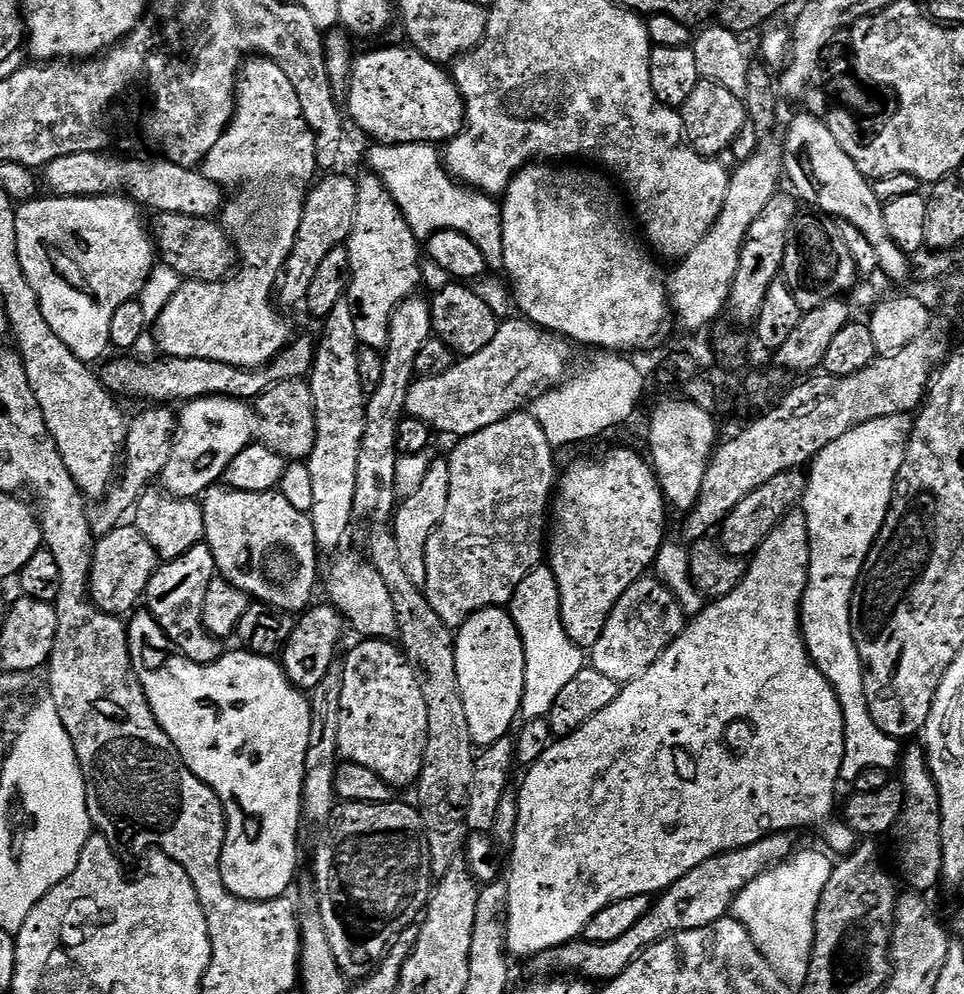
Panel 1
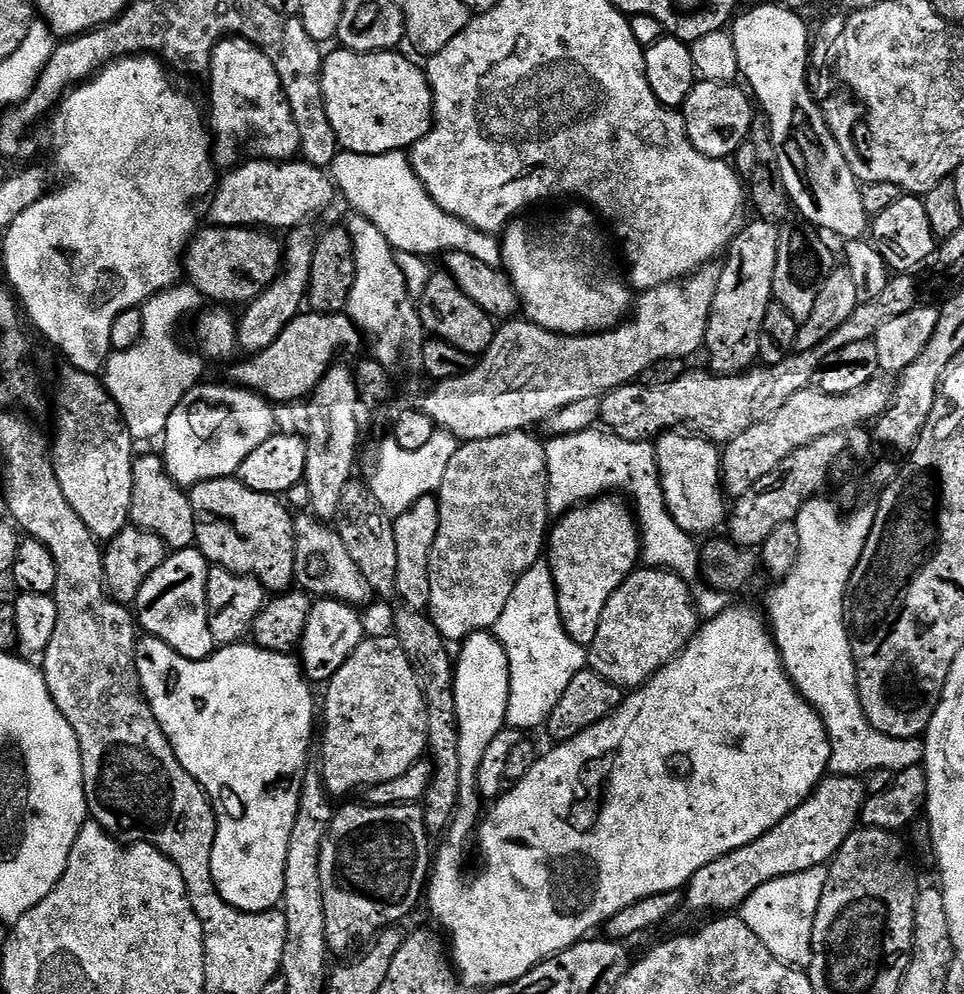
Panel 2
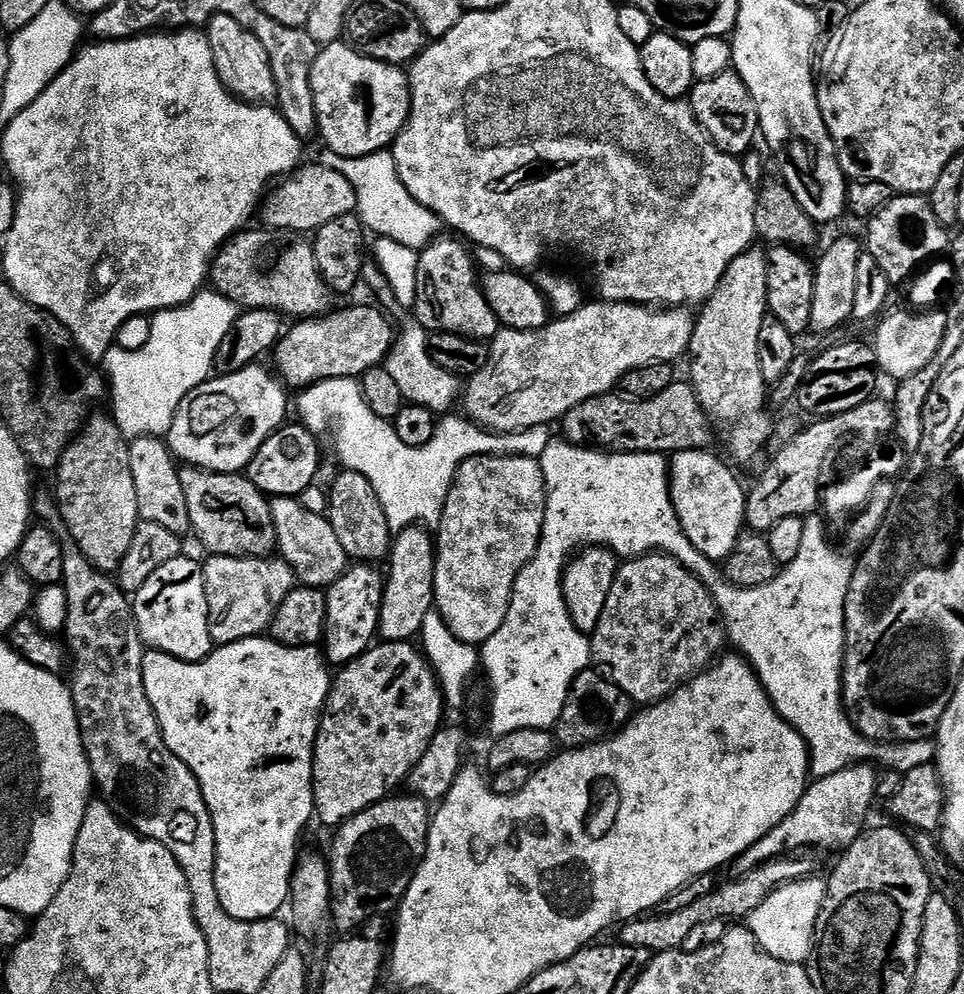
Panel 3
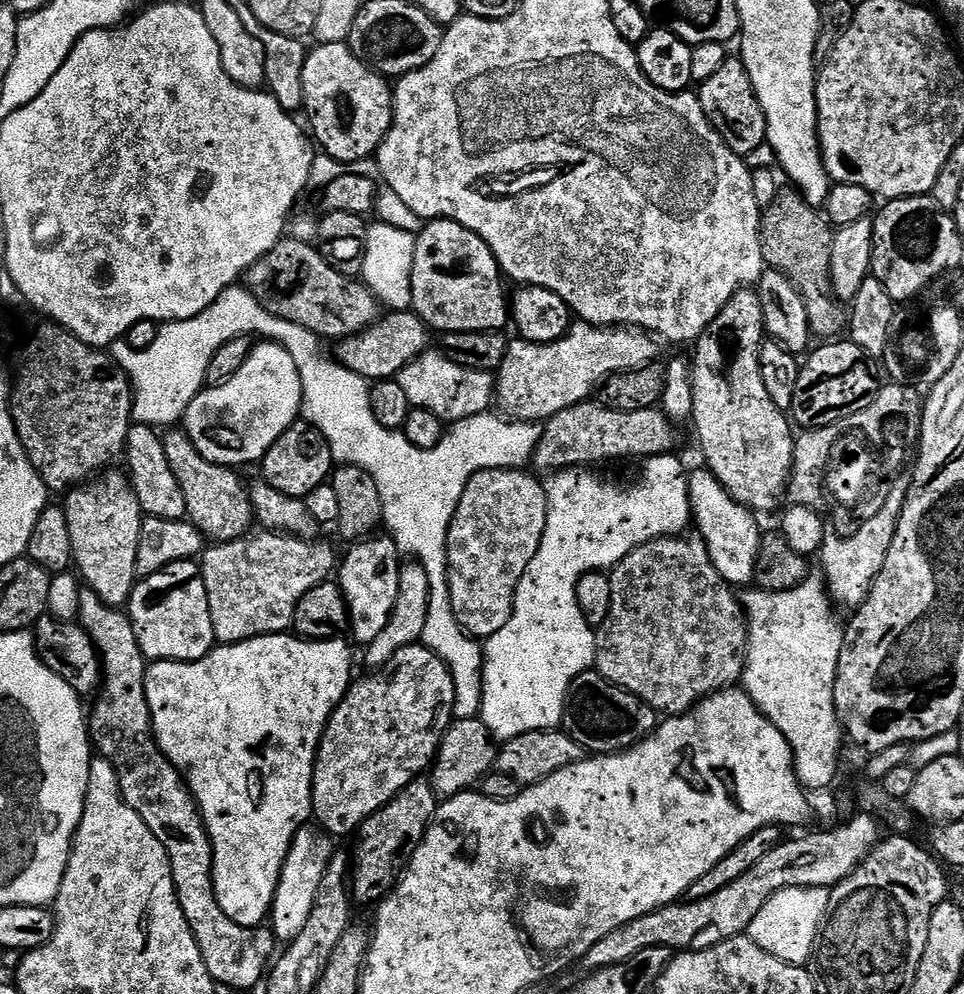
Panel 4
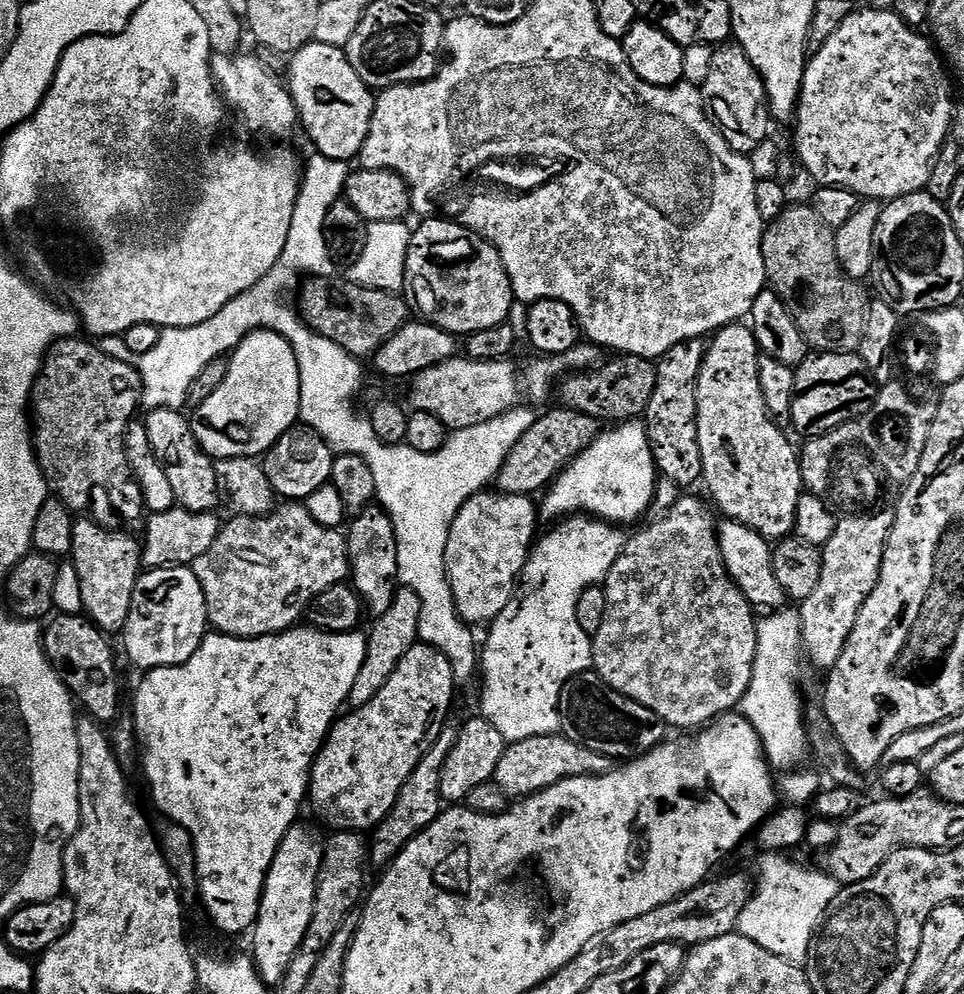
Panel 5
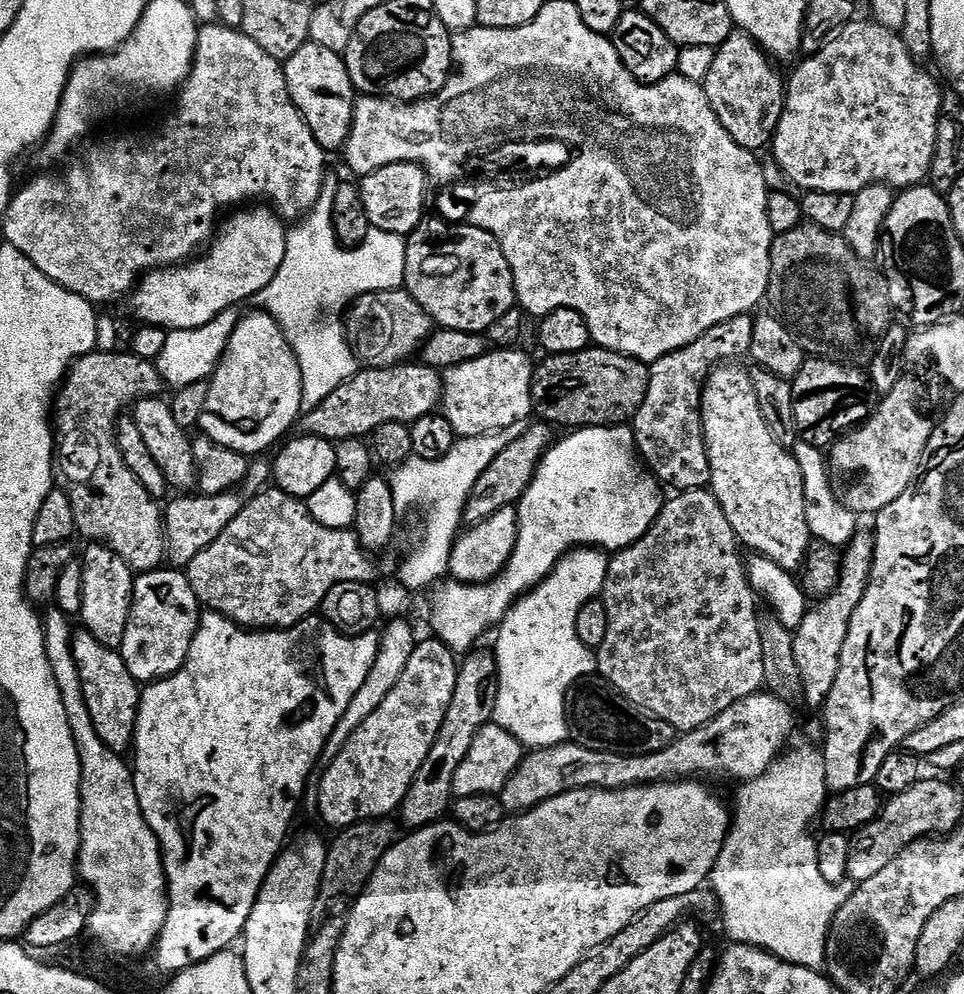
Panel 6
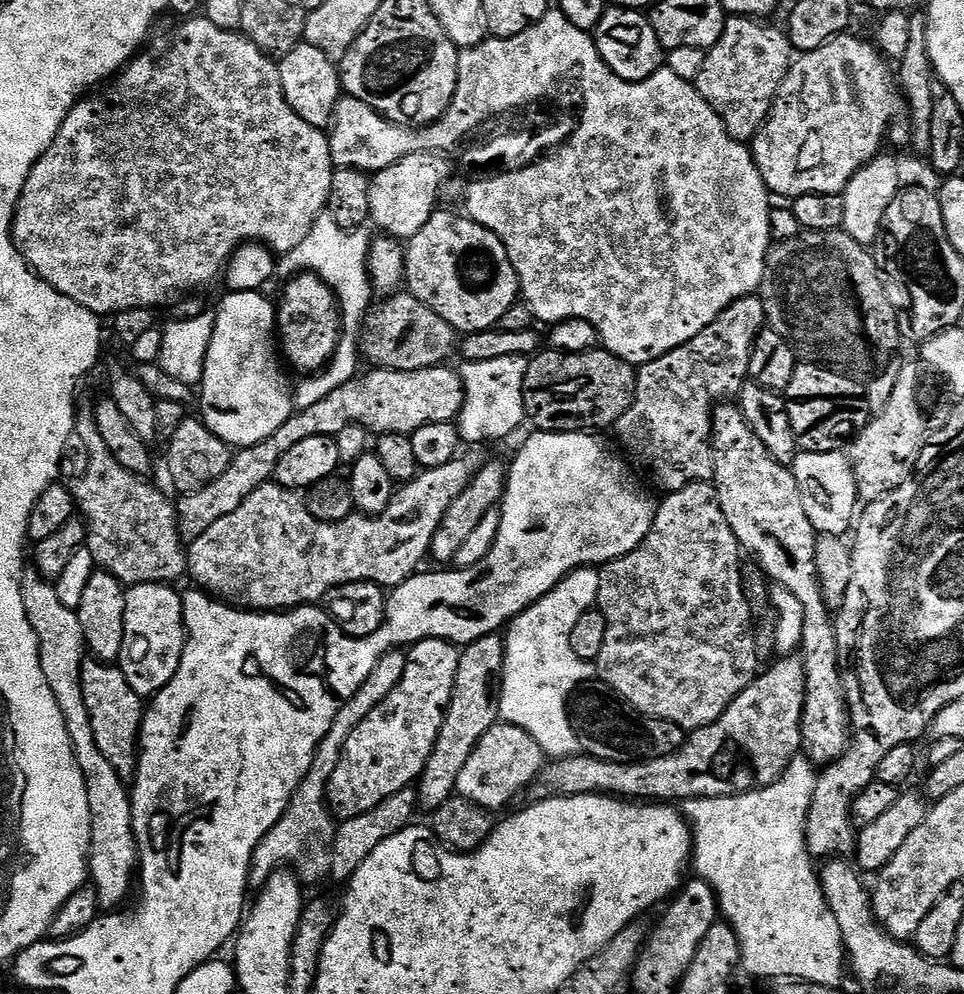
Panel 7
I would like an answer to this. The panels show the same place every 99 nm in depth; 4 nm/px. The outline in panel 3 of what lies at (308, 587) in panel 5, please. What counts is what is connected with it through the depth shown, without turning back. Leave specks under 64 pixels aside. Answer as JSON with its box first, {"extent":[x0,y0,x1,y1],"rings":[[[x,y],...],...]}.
{"extent":[203,556,298,646],"rings":[[[213,556],[203,561],[206,606],[213,645],[223,646],[267,633],[286,594],[298,581],[285,560],[262,556]]]}

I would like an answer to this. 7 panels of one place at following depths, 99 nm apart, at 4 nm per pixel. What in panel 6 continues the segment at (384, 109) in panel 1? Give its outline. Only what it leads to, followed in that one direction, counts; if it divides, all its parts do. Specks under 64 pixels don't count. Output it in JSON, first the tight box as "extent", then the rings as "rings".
{"extent":[282,42,358,153],"rings":[[[309,42],[302,46],[302,50],[298,50],[298,54],[283,61],[282,67],[290,98],[310,126],[314,138],[324,147],[325,153],[339,153],[348,141],[358,99],[343,55],[334,50],[326,50],[326,46]]]}

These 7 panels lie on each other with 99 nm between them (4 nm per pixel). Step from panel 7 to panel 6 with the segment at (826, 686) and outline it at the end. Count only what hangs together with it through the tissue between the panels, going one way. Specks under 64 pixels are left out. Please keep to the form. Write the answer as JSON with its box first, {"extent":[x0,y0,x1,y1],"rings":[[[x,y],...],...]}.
{"extent":[700,362,814,573],"rings":[[[725,362],[713,368],[704,383],[700,399],[700,422],[704,426],[704,445],[710,462],[710,491],[718,498],[741,545],[748,547],[749,544],[753,553],[772,559],[786,571],[795,573],[803,565],[808,545],[814,539],[806,522],[804,475],[795,455],[777,442],[766,426],[749,369],[739,368],[738,365],[736,362]]]}

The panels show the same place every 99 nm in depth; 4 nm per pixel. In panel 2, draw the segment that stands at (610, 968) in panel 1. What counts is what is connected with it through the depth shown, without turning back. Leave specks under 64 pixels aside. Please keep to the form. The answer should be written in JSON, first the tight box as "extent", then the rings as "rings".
{"extent":[683,775,868,914],"rings":[[[825,775],[820,785],[812,791],[808,799],[801,802],[778,826],[774,826],[762,838],[702,866],[698,874],[688,881],[683,889],[683,907],[692,912],[716,912],[712,914],[732,914],[743,909],[746,898],[758,890],[758,886],[766,886],[766,882],[774,882],[774,878],[786,878],[790,874],[802,874],[802,870],[814,870],[831,865],[835,860],[838,850],[842,850],[842,842],[850,838],[860,824],[862,806],[868,801],[868,787],[864,785],[863,779],[858,776],[834,776]]]}

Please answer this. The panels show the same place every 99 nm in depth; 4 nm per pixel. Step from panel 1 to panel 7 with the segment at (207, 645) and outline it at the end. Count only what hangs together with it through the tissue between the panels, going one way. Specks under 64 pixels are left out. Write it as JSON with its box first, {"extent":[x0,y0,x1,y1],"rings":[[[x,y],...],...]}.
{"extent":[118,583,188,698],"rings":[[[171,583],[134,584],[127,589],[126,618],[124,619],[124,655],[118,661],[118,667],[126,674],[126,682],[141,698],[155,697],[167,686],[174,674],[178,674],[184,657],[184,645],[188,643],[188,630],[184,623],[184,598],[175,592]]]}

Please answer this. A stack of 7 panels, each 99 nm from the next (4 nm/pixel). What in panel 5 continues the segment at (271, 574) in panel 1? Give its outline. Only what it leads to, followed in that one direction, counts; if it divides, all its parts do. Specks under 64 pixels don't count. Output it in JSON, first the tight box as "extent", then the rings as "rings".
{"extent":[143,408,222,512],"rings":[[[154,408],[143,417],[146,434],[150,434],[150,446],[154,446],[154,458],[162,462],[166,479],[174,490],[179,507],[191,512],[216,512],[222,497],[214,474],[214,463],[207,452],[202,451],[192,429],[192,421],[183,411],[174,408]]]}

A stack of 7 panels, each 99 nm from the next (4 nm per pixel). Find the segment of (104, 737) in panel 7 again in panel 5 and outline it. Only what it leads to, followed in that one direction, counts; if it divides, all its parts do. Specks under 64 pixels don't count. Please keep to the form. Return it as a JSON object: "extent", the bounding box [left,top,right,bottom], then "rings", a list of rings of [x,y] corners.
{"extent":[42,614,120,725],"rings":[[[63,614],[53,615],[43,625],[42,639],[48,661],[78,701],[79,707],[84,707],[88,711],[85,713],[101,725],[111,725],[117,719],[116,711],[120,708],[120,672],[116,669],[116,656],[108,641],[111,639],[83,615]]]}

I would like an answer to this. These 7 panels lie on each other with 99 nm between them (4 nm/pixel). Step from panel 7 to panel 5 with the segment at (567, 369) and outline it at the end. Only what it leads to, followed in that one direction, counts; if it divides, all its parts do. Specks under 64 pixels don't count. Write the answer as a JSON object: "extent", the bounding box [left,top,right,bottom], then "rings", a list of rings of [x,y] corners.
{"extent":[558,355,657,424],"rings":[[[619,355],[612,358],[601,369],[571,373],[565,377],[558,388],[559,400],[563,407],[584,413],[606,424],[624,423],[643,417],[647,412],[650,397],[657,385],[656,364],[641,356]]]}

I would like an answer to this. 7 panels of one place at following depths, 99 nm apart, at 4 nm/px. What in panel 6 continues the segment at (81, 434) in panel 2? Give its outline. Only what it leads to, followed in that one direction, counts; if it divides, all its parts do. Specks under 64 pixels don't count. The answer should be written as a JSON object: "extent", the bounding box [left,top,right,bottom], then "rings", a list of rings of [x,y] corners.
{"extent":[78,542,134,650],"rings":[[[95,542],[87,545],[84,556],[82,555],[82,606],[78,613],[83,631],[94,634],[102,646],[119,650],[122,646],[124,631],[130,618],[132,609],[132,585],[134,573],[132,567],[118,554],[109,548]]]}

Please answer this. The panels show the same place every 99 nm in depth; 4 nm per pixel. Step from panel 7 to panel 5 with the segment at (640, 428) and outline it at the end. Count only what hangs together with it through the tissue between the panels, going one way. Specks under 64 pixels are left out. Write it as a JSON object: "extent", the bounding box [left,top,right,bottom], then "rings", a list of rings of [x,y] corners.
{"extent":[642,339,705,490],"rings":[[[703,339],[690,340],[674,346],[660,357],[656,364],[657,385],[654,386],[647,412],[642,417],[648,429],[648,441],[656,459],[657,473],[684,490],[691,489],[688,487],[695,480],[697,483],[704,474],[696,425],[696,379],[704,361],[705,347]]]}

